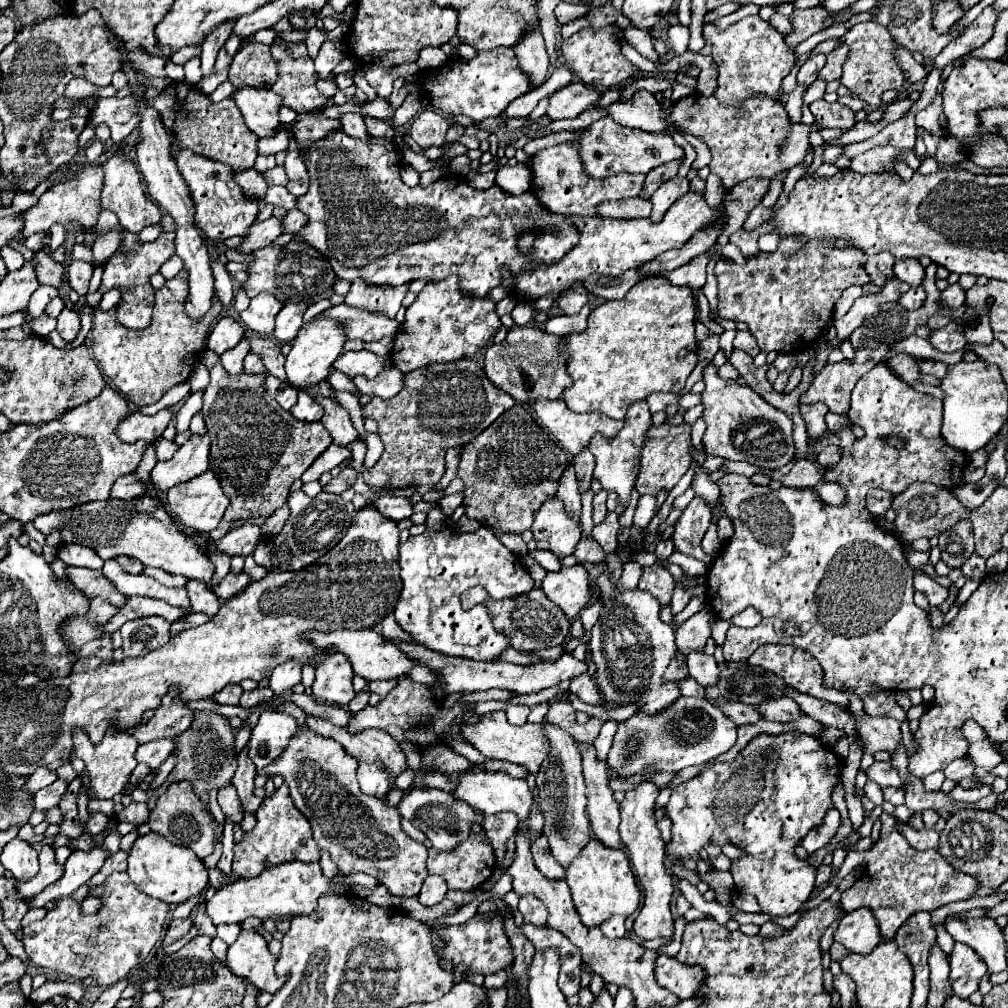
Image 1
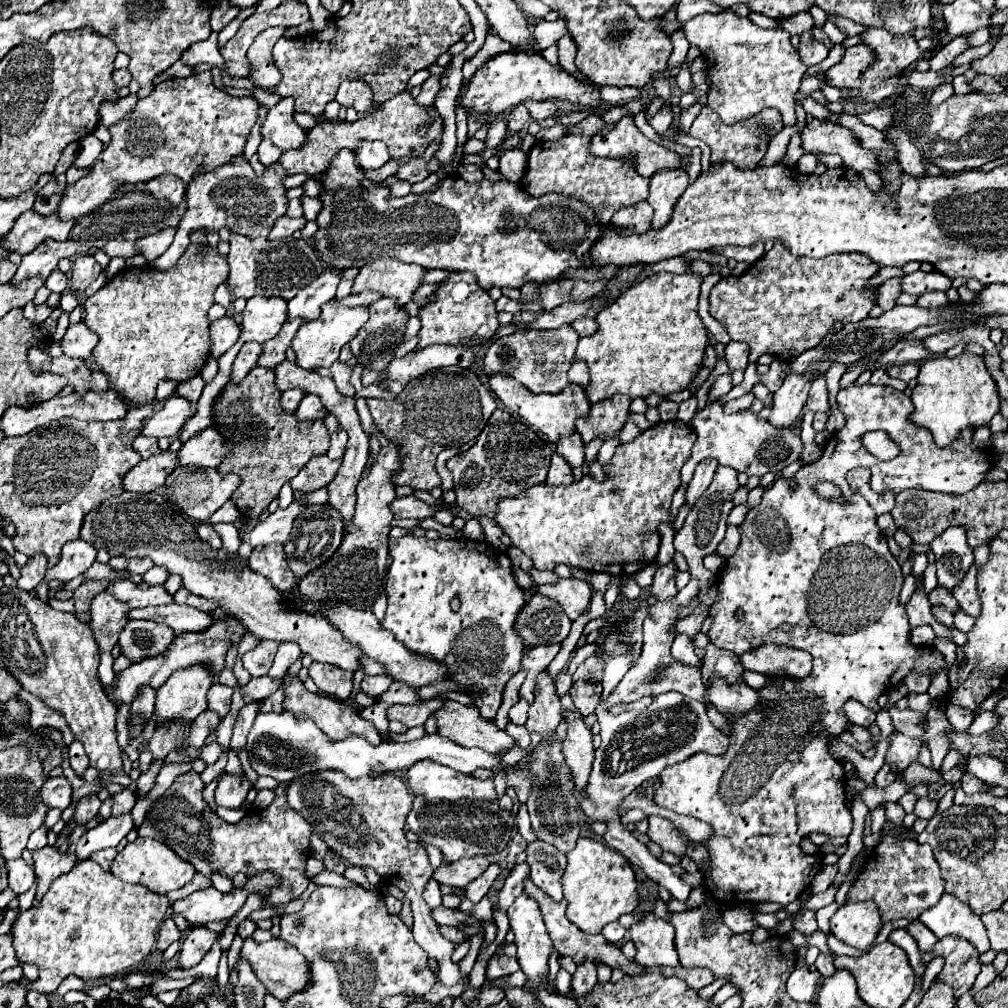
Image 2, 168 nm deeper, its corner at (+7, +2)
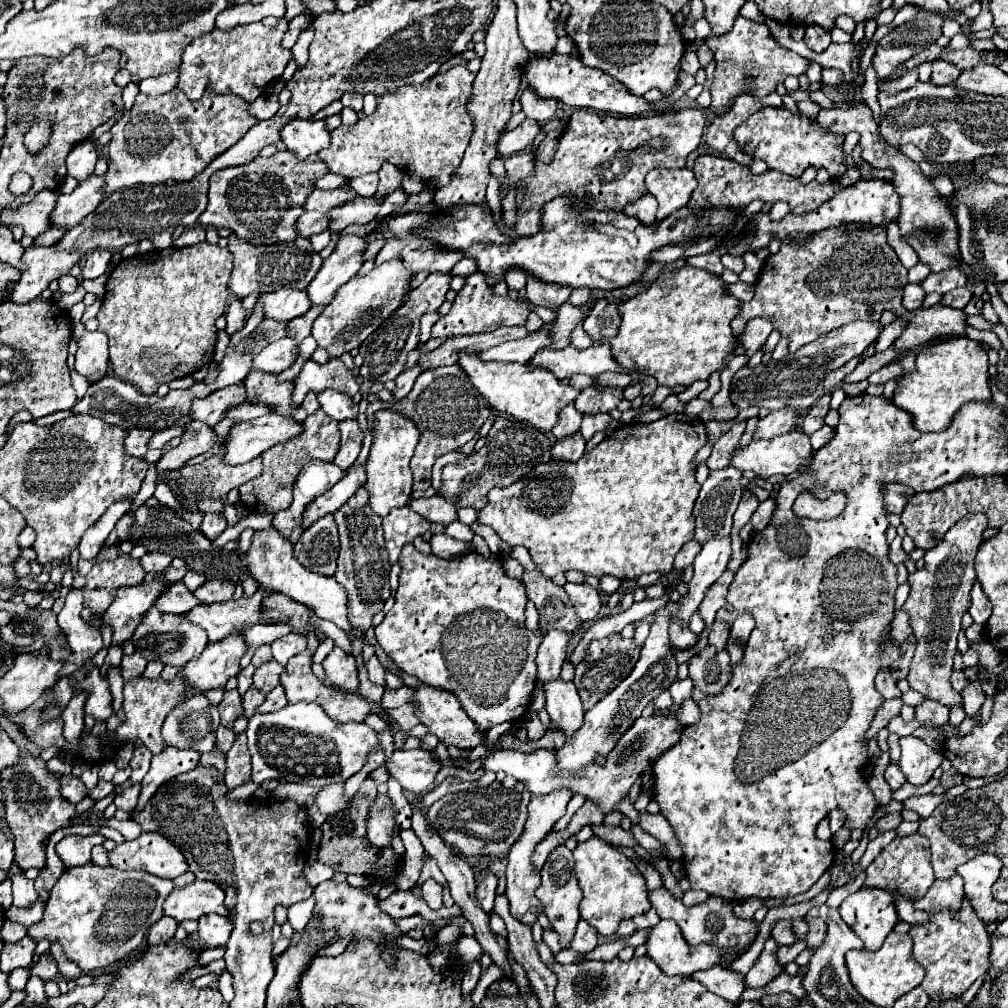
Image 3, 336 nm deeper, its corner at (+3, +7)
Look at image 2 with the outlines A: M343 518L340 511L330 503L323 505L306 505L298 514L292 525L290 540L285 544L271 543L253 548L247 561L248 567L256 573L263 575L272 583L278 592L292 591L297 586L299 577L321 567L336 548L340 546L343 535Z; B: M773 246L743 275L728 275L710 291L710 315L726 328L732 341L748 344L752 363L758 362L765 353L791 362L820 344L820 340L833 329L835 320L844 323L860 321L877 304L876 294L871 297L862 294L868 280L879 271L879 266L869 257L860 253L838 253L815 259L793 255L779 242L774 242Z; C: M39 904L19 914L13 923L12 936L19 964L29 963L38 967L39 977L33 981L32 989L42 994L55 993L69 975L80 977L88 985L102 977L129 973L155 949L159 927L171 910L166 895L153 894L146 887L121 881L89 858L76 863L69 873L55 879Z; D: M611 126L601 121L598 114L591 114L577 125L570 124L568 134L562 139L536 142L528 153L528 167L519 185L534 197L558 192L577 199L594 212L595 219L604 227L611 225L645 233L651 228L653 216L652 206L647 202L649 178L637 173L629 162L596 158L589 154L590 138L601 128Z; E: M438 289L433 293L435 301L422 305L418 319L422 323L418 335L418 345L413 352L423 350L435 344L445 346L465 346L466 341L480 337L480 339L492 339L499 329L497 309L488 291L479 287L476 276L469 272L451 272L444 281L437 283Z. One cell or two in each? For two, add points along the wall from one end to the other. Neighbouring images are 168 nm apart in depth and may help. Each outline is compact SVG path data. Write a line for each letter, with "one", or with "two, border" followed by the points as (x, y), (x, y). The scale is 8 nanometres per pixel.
A: two, border (283, 544), (282, 550), (288, 569), (297, 578)
B: one
C: one
D: two, border (646, 200), (640, 200), (628, 206), (623, 206), (610, 219), (610, 224)
E: one

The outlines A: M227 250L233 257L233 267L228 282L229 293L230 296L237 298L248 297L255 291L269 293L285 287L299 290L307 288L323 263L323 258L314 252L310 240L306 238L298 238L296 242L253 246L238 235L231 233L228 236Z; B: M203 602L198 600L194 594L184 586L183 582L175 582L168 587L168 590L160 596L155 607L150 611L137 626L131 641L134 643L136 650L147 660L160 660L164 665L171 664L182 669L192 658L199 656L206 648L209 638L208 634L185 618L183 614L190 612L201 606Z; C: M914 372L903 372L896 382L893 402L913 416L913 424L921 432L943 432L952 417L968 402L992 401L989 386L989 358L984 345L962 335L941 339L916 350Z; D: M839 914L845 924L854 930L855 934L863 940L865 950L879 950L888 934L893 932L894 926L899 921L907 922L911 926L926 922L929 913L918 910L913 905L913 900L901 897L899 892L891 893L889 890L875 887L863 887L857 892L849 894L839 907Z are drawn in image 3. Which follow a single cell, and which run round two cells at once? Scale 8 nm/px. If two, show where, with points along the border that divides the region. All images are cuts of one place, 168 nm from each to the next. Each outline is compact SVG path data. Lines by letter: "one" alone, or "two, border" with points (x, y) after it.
A: one
B: two, border (154, 607), (166, 613), (180, 613), (182, 615)
C: one
D: two, border (893, 893), (893, 904), (899, 920)

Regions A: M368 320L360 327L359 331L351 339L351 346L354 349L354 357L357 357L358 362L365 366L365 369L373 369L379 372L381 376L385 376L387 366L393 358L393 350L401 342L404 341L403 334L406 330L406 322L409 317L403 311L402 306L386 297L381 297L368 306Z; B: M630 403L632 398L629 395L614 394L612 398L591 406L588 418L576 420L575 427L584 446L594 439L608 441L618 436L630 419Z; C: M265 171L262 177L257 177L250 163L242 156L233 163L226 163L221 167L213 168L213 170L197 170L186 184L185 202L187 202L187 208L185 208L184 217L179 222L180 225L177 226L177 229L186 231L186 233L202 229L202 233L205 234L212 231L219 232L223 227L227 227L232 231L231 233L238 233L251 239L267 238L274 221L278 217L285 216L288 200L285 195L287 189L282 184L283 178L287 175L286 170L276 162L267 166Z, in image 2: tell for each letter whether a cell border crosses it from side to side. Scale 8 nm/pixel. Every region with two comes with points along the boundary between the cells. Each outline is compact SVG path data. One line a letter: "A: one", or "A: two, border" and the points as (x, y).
A: one
B: one
C: one

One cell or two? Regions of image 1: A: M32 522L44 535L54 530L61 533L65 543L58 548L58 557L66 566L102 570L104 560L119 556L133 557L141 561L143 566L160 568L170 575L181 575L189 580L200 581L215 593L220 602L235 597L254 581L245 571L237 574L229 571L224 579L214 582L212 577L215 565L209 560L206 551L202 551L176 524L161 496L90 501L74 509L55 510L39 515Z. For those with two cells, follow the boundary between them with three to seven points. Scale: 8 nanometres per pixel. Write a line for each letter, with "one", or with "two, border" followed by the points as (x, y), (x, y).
A: two, border (65, 543), (71, 542), (89, 546), (103, 560)

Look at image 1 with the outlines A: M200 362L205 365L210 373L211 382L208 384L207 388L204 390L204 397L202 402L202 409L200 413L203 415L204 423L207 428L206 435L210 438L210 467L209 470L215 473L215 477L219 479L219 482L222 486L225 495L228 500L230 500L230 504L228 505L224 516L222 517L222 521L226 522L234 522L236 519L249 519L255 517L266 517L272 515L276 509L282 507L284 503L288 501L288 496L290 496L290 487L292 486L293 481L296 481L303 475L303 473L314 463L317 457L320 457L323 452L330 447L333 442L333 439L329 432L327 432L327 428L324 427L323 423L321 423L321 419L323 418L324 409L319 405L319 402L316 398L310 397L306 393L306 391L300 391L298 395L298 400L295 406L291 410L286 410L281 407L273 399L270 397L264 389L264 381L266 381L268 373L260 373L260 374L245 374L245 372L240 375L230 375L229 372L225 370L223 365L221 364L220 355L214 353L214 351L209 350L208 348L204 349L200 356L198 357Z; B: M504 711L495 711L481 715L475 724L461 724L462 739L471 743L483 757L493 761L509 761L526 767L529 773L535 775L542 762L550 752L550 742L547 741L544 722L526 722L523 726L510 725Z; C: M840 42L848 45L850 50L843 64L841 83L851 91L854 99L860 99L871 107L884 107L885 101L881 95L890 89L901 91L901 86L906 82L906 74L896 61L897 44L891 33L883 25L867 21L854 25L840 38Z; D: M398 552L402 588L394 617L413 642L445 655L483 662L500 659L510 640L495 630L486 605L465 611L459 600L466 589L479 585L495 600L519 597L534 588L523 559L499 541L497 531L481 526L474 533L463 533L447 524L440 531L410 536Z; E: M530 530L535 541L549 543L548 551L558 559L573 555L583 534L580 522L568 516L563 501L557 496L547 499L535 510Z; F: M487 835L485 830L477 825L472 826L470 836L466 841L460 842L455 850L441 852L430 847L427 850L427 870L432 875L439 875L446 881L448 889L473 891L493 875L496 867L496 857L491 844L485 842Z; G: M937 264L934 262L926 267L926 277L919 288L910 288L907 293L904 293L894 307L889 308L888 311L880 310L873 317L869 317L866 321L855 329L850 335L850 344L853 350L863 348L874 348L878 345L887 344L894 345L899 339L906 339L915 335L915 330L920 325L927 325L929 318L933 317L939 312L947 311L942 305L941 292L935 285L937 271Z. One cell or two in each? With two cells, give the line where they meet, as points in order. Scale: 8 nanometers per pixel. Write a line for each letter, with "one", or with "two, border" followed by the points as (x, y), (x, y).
A: two, border (290, 410), (290, 414), (300, 420), (308, 422), (320, 421)
B: one
C: one
D: one
E: one
F: one
G: two, border (922, 286), (926, 297), (921, 306), (915, 310), (908, 310), (900, 303), (897, 303)

